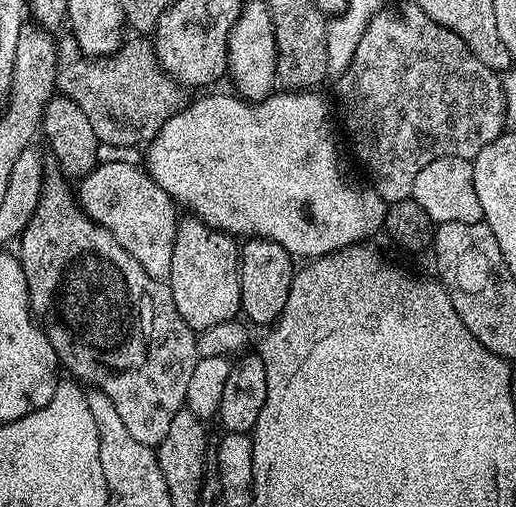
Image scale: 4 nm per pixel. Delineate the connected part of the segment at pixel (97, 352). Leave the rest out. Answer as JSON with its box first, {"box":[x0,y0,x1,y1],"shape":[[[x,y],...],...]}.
{"box":[18,171,198,447],"shape":[[[59,171],[49,172],[45,176],[38,207],[28,226],[18,238],[18,246],[20,245],[18,256],[28,284],[28,306],[32,308],[33,318],[50,339],[50,347],[54,347],[57,362],[63,368],[65,365],[73,373],[69,374],[77,382],[83,383],[89,390],[106,395],[106,399],[110,399],[110,403],[114,403],[126,431],[130,431],[130,435],[134,435],[134,439],[138,439],[138,443],[155,447],[162,443],[162,439],[166,439],[174,415],[178,415],[178,411],[185,408],[186,387],[190,383],[190,374],[194,372],[198,360],[196,355],[197,334],[188,326],[186,319],[182,319],[182,315],[178,315],[178,307],[174,307],[172,288],[164,281],[155,281],[153,277],[146,275],[146,271],[140,266],[138,259],[134,259],[134,255],[130,255],[130,251],[126,251],[126,247],[122,247],[118,243],[118,239],[114,239],[114,235],[110,235],[110,231],[106,231],[106,227],[102,227],[96,221],[91,221],[80,208],[77,198],[74,196],[73,186],[71,189],[67,184],[71,185],[64,174]]]}

